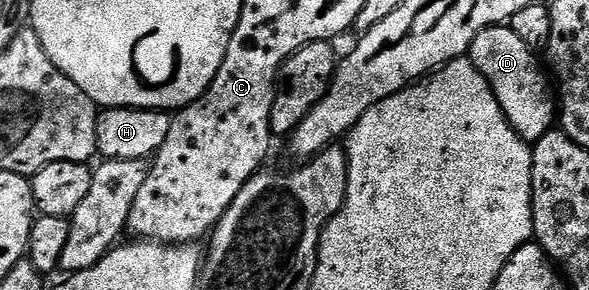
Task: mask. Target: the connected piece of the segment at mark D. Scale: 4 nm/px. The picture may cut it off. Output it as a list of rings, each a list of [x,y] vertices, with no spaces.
[[[498,25],[495,27],[484,27],[483,30],[481,30],[480,33],[476,35],[476,37],[473,38],[473,44],[469,47],[469,53],[468,58],[472,59],[473,64],[475,65],[475,69],[479,69],[479,73],[482,75],[482,77],[487,81],[487,85],[491,90],[493,91],[493,96],[497,98],[499,101],[499,105],[503,109],[503,113],[505,114],[505,119],[508,123],[510,123],[513,128],[515,129],[515,133],[517,136],[523,140],[524,143],[527,144],[535,144],[538,143],[541,138],[543,138],[544,135],[546,135],[549,131],[554,130],[555,127],[555,99],[552,94],[549,95],[547,92],[545,92],[545,75],[546,72],[543,70],[541,72],[541,67],[539,64],[537,64],[538,56],[532,51],[530,47],[527,45],[523,45],[523,41],[519,41],[519,37],[515,37],[515,33],[512,31],[512,29],[509,28],[507,25]]]

